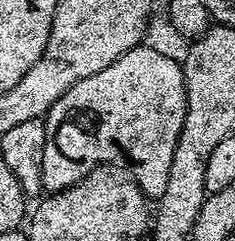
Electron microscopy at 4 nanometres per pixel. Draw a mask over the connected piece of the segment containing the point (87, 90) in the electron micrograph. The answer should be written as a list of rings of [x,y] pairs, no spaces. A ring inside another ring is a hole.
[[[140,43],[131,49],[125,55],[118,57],[113,64],[105,67],[101,71],[97,71],[97,75],[89,75],[85,79],[81,79],[77,83],[73,83],[73,87],[69,87],[69,91],[65,91],[65,95],[61,95],[61,99],[57,99],[57,103],[53,103],[53,107],[45,115],[45,124],[47,126],[47,138],[45,139],[45,155],[43,156],[43,187],[48,194],[54,195],[62,193],[77,184],[81,179],[79,173],[79,164],[87,161],[91,157],[91,145],[111,145],[116,141],[123,148],[123,153],[129,160],[135,164],[133,168],[133,176],[135,182],[139,184],[139,190],[147,196],[148,199],[158,199],[161,195],[165,195],[165,187],[169,187],[169,167],[173,167],[173,159],[177,151],[177,139],[183,130],[185,117],[187,115],[187,78],[185,69],[182,64],[173,59],[169,59],[166,55],[161,55],[158,51],[153,51],[149,46]]]

